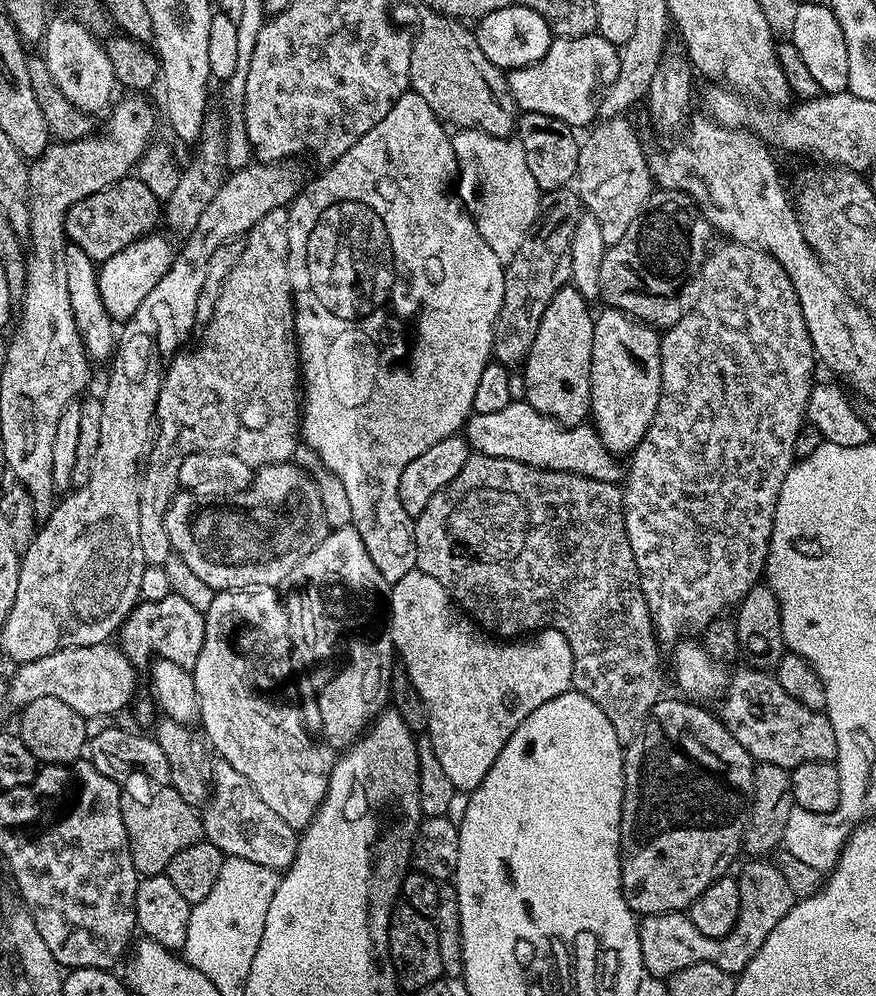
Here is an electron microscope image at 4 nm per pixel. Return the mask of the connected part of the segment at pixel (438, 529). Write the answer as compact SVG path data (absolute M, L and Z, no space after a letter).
M481 452L469 455L466 466L458 470L458 478L430 502L426 502L426 510L415 517L416 529L416 568L419 571L430 574L442 582L442 586L448 591L453 601L485 633L496 638L520 638L525 634L535 634L546 628L558 630L570 642L572 651L572 688L581 692L586 698L590 698L610 718L610 726L618 734L618 742L621 746L627 746L634 742L637 732L644 727L648 720L652 707L662 699L660 683L664 680L664 672L660 669L660 651L662 645L656 638L656 627L652 624L650 610L646 606L644 591L640 585L640 571L634 562L634 550L630 550L630 538L626 534L626 522L624 521L624 493L620 484L610 482L598 482L594 478L579 476L573 472L551 472L545 468L526 466L522 462L514 462L510 458L494 458Z

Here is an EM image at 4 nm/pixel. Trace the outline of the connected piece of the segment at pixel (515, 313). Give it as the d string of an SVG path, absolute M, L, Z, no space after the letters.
M575 187L555 188L541 195L540 212L526 238L522 238L522 246L518 246L514 258L504 269L502 310L498 310L492 343L495 363L520 366L528 359L534 334L538 334L538 322L542 322L550 298L571 281L570 242L574 242L574 229L581 215L580 194Z

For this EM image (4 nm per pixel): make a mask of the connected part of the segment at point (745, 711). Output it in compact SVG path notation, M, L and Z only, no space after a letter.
M743 666L732 676L732 681L727 681L726 691L723 693L722 699L719 701L720 709L718 715L722 723L728 727L730 734L734 734L734 738L738 738L738 742L742 742L742 746L752 755L753 761L762 764L777 764L786 769L794 769L802 766L806 762L832 762L835 761L836 751L838 750L838 738L834 738L834 726L830 726L827 715L824 712L815 712L810 710L810 706L802 706L802 702L797 702L794 698L790 698L790 694L786 694L786 690L782 690L782 686L776 680L775 675L771 671L761 670L751 666Z

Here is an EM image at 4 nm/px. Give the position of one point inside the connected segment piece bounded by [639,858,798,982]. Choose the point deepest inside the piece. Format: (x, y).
(765, 897)

